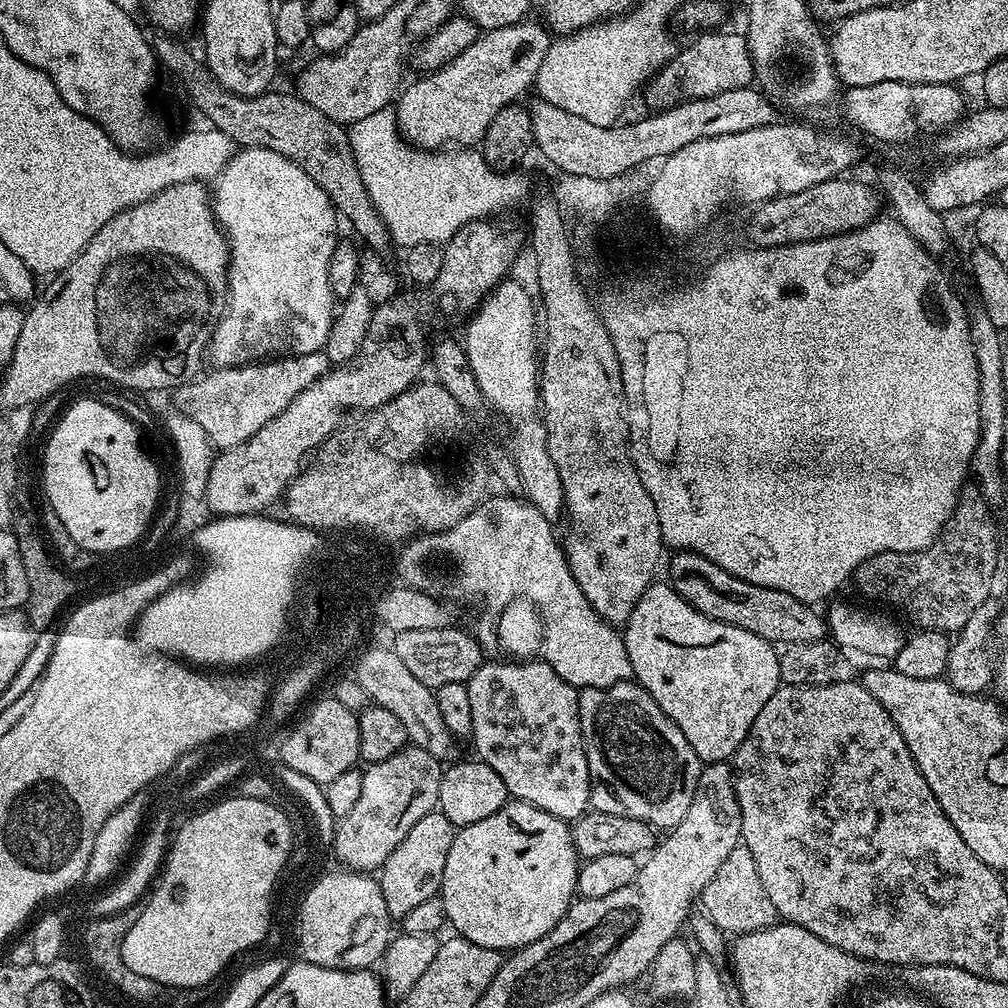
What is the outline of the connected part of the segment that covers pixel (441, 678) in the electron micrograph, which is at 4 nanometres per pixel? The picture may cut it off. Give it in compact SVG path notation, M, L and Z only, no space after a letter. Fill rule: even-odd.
M456 627L398 632L393 639L396 641L391 641L390 647L398 654L398 658L402 658L402 663L408 667L410 674L414 674L414 678L418 678L418 682L428 688L435 690L450 682L463 684L485 663L486 652L476 641L475 635L468 633L467 636L462 629Z

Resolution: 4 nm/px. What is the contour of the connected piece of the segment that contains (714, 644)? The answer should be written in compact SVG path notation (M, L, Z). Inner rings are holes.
M653 582L649 584L646 591L642 594L642 598L638 598L638 602L634 606L634 610L630 614L627 624L623 625L622 635L624 645L626 646L626 654L630 658L632 675L635 683L647 690L654 698L654 702L658 702L661 710L676 723L678 730L682 730L682 734L686 734L686 742L690 742L692 749L700 755L701 761L727 761L736 755L738 746L744 741L748 731L752 729L754 718L758 718L758 710L762 710L762 706L766 706L766 702L770 702L770 698L774 695L777 688L781 687L780 658L777 649L769 644L767 640L758 638L758 634L750 634L750 630L742 630L738 626L730 626L726 622L715 620L714 618L706 618L706 614L694 610L694 606L690 606L690 602L686 602L679 596L672 589L671 583L663 583Z

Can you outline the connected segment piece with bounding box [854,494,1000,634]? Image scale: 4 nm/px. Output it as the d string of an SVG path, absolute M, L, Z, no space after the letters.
M961 495L952 516L940 531L940 537L921 552L883 552L872 556L854 573L854 585L868 600L877 600L904 616L909 616L920 630L956 634L966 626L970 614L993 595L996 567L1000 564L1000 536L996 533L996 520L992 517L989 501L983 495Z

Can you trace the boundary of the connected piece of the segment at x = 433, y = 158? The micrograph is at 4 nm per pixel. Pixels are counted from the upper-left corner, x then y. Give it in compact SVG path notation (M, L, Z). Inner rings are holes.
M386 107L382 110L378 110L375 114L370 114L367 118L362 118L356 124L351 125L349 129L349 135L351 140L351 146L355 154L355 160L361 172L362 180L365 188L367 188L368 194L371 196L371 200L378 211L378 214L383 218L391 236L391 241L396 245L404 247L404 250L411 250L415 247L421 247L422 245L429 244L432 246L438 246L436 244L446 244L449 240L452 240L453 236L457 232L468 224L477 223L484 219L490 218L492 214L496 214L502 210L508 210L518 205L526 196L530 194L530 188L528 192L527 180L518 175L518 172L510 170L497 170L493 168L484 160L483 153L476 148L460 148L457 150L425 150L411 145L407 140L400 135L399 128L396 125L396 112L393 107Z

